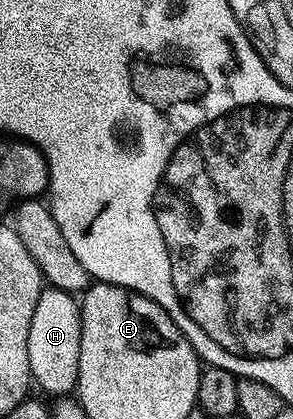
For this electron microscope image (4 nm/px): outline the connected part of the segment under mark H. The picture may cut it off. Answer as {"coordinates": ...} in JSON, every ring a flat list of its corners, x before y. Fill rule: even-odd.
{"coordinates":[[44,287,28,333,29,371,37,388,39,386,53,397,66,397,75,392,79,377,81,332,81,306,77,298,56,287]]}

